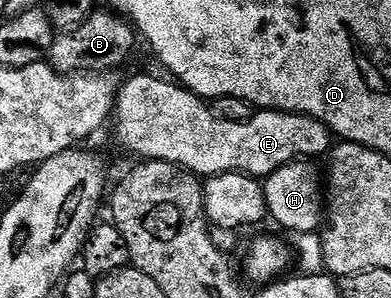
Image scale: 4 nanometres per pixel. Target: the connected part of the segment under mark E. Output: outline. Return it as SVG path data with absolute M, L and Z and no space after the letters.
M132 77L127 82L121 84L119 93L116 94L116 108L114 110L114 125L116 121L116 141L128 153L133 153L136 159L145 161L165 161L166 163L178 165L183 169L201 178L217 177L220 173L246 173L250 177L257 179L267 179L272 173L278 171L279 168L286 167L292 162L299 162L301 159L314 159L312 157L320 157L329 152L334 145L334 135L323 125L318 119L307 117L305 113L281 113L278 109L266 109L263 111L253 112L252 117L248 121L227 121L216 114L215 108L205 98L197 97L195 93L191 93L189 89L185 89L179 83L173 83L171 80L159 81L156 77Z

